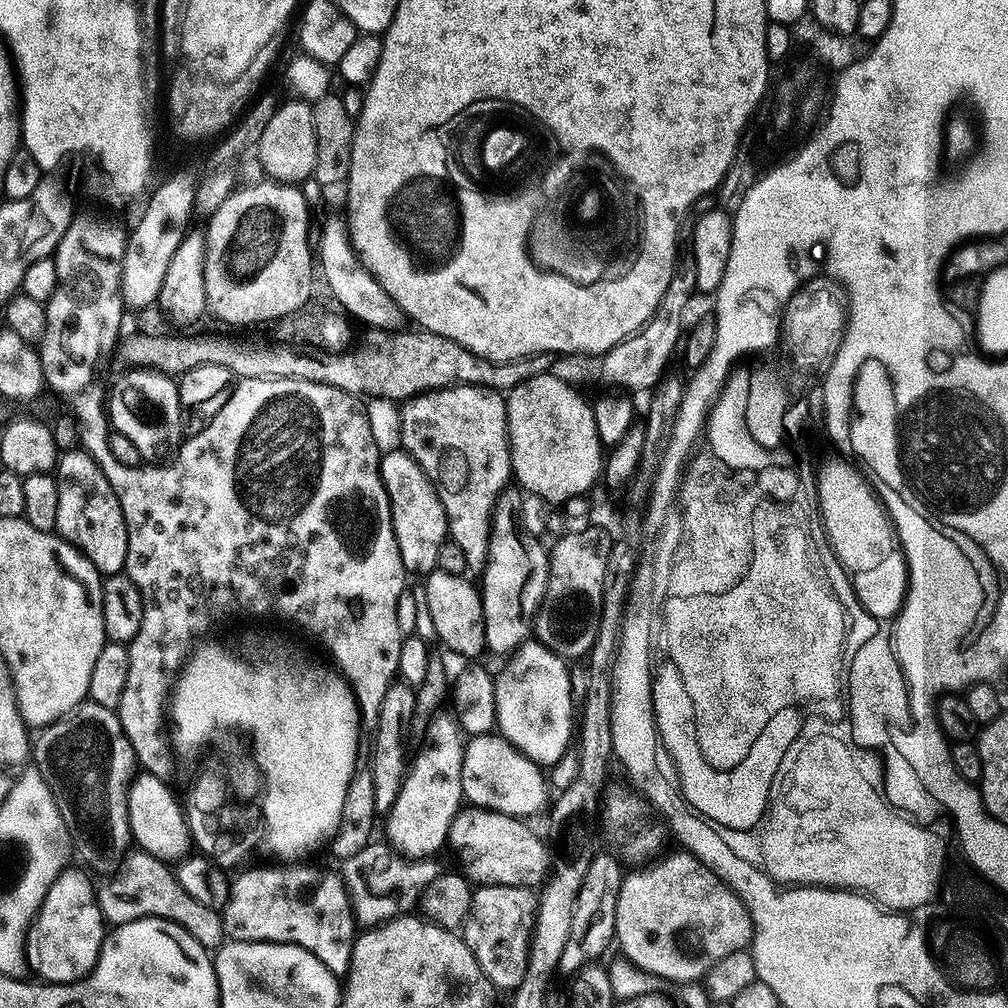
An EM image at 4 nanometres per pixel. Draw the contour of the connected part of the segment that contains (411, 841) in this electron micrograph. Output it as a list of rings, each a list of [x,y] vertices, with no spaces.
[[[440,710],[436,712],[426,724],[428,729],[428,741],[420,753],[415,753],[411,761],[408,774],[404,778],[404,785],[394,802],[392,809],[387,811],[388,837],[387,843],[400,853],[401,856],[411,858],[430,858],[436,851],[446,844],[448,831],[452,825],[452,819],[461,811],[464,800],[464,783],[462,782],[462,762],[464,761],[464,749],[466,747],[466,734],[460,729],[455,715],[451,711]]]

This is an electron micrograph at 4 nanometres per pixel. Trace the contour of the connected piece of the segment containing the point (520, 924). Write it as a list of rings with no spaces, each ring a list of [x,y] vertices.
[[[485,884],[477,887],[472,894],[470,914],[466,918],[462,935],[466,946],[474,954],[478,966],[484,971],[484,979],[489,985],[515,990],[526,976],[529,943],[535,930],[538,896],[531,888],[506,886],[505,884]]]

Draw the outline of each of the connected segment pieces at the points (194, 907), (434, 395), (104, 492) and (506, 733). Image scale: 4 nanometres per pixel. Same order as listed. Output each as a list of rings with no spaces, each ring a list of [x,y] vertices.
[[[129,851],[127,853],[129,856],[125,855],[119,861],[115,869],[117,872],[101,888],[99,886],[95,893],[96,903],[100,905],[100,913],[105,921],[115,926],[153,916],[182,926],[204,948],[209,950],[220,948],[226,940],[224,927],[220,921],[220,912],[213,906],[202,906],[198,898],[190,898],[190,894],[186,894],[186,890],[178,886],[175,873],[165,861],[146,851],[135,851]]]
[[[458,384],[422,392],[403,405],[400,412],[400,440],[403,451],[413,456],[430,478],[446,510],[448,535],[462,550],[468,572],[483,573],[488,562],[488,539],[492,533],[492,516],[497,501],[513,479],[512,450],[508,447],[508,406],[497,389],[475,384]]]
[[[73,450],[57,459],[54,469],[58,486],[58,522],[55,531],[63,536],[104,576],[124,572],[128,535],[122,506],[98,462],[88,452]]]
[[[532,638],[520,645],[507,659],[508,665],[495,673],[496,682],[496,728],[499,735],[529,756],[535,764],[556,764],[564,756],[568,743],[574,740],[574,712],[572,716],[572,680],[568,677],[565,657],[552,652],[539,640]]]

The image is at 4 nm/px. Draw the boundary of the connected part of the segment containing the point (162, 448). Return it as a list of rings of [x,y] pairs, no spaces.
[[[132,366],[124,371],[126,372],[117,378],[108,400],[106,396],[106,411],[111,427],[126,434],[126,438],[138,446],[141,461],[167,461],[180,451],[186,436],[177,381],[167,371],[157,371],[153,367]]]

